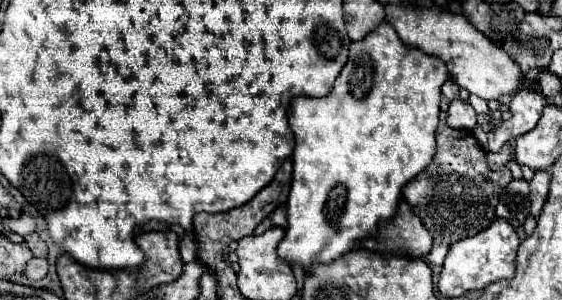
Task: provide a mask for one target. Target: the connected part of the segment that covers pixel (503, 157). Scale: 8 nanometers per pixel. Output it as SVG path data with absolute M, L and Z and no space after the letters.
M503 145L503 149L501 149L501 151L497 151L497 153L493 153L493 151L489 151L489 153L487 153L489 169L493 169L493 171L497 171L497 169L505 167L511 159L513 159L513 149L511 149L511 145Z

